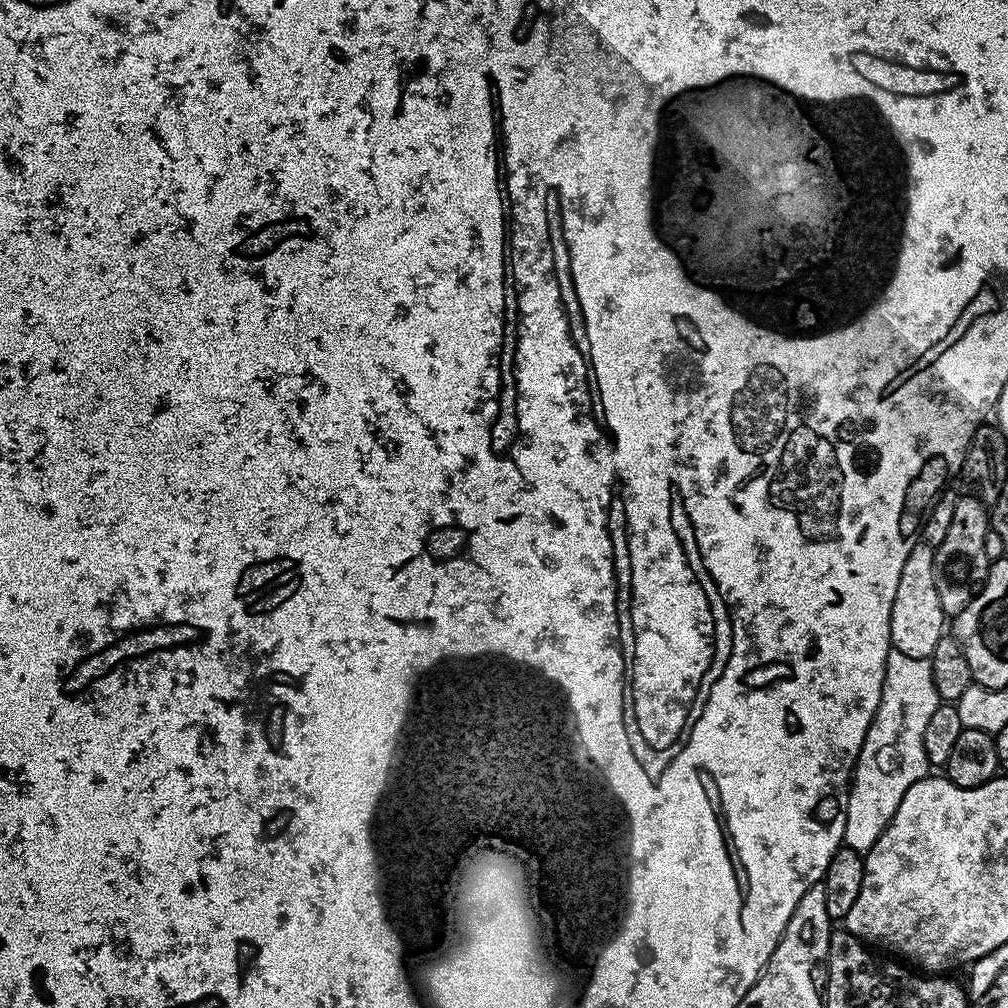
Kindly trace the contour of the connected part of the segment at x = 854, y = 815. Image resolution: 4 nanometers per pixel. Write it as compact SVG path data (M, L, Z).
M895 650L889 652L882 698L850 781L843 847L867 854L894 818L898 802L902 802L902 794L906 794L914 782L929 775L930 765L922 746L922 734L930 722L930 714L934 714L940 703L931 659L910 658Z

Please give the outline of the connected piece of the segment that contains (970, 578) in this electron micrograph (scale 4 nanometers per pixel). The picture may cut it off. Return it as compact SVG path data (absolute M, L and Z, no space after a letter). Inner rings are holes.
M971 494L961 495L954 502L954 515L946 538L935 545L933 554L934 586L937 588L941 610L949 617L956 617L972 601L984 579L988 577L990 561L986 558L986 534L990 530L989 509Z

